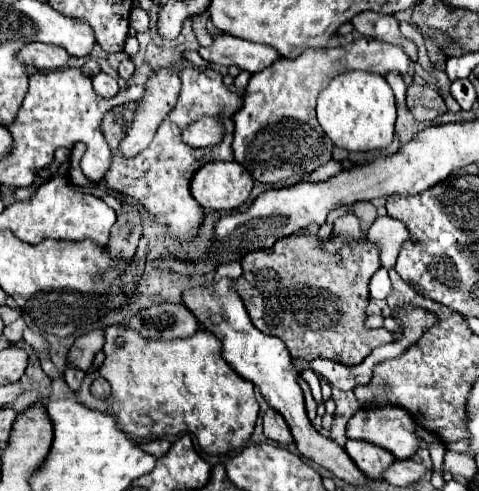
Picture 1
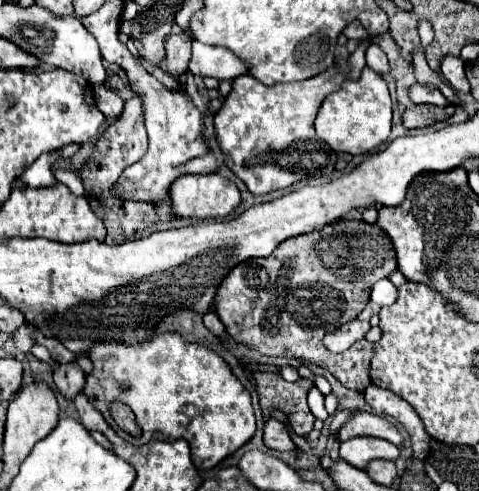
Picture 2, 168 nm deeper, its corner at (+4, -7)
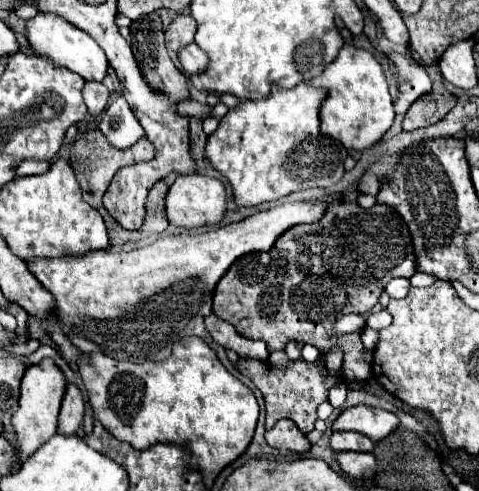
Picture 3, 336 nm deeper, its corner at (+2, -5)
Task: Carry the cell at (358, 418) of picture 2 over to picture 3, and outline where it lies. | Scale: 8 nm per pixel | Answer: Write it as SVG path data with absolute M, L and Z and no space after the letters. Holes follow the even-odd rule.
M367 405L345 409L333 423L333 431L357 431L367 435L371 441L381 441L397 427L399 427L397 415Z

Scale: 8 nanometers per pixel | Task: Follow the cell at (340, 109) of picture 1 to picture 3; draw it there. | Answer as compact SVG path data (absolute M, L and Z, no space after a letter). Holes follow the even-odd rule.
M345 43L337 59L323 71L321 77L309 81L309 85L329 89L325 105L321 105L321 133L337 139L345 149L369 149L393 125L395 111L387 79L379 61L365 49L355 49Z

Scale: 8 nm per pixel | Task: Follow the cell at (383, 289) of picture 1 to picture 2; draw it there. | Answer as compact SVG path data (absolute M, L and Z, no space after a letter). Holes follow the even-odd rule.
M381 279L373 285L371 291L371 301L375 301L377 305L391 305L397 299L397 287L389 281L389 279Z

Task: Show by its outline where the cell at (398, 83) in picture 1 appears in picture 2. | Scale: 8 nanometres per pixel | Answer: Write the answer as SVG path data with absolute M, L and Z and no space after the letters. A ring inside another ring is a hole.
M371 43L369 49L367 49L367 65L369 65L373 71L381 73L381 75L385 75L385 73L389 71L387 55L381 51L381 47L379 47L377 43Z

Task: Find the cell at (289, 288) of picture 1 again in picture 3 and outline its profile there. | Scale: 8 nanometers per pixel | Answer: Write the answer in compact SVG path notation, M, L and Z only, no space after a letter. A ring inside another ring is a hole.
M327 197L329 209L325 217L317 225L295 225L293 229L285 231L269 253L249 253L237 259L225 277L215 287L213 297L213 313L227 323L231 323L239 335L247 339L261 339L267 343L269 351L285 349L289 341L309 343L317 347L321 353L327 349L339 347L343 353L341 377L345 381L359 381L365 383L372 378L371 367L363 359L363 343L357 333L351 335L331 335L331 325L345 313L367 313L379 301L383 287L389 279L395 277L411 277L415 273L413 265L413 245L409 237L409 229L393 209L385 205L375 205L373 209L361 209L355 203L345 199Z

